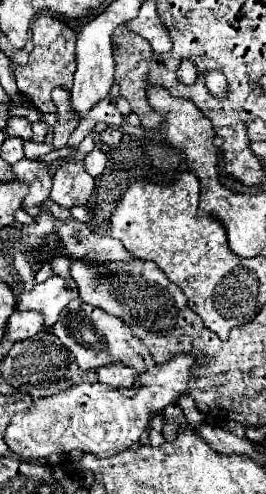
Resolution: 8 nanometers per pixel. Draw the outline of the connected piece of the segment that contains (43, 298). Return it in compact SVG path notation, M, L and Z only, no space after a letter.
M50 277L48 281L36 285L32 291L20 295L18 311L40 311L46 317L46 325L54 325L60 311L76 299L76 281L72 277Z

